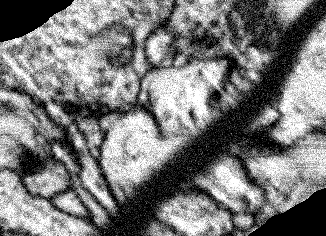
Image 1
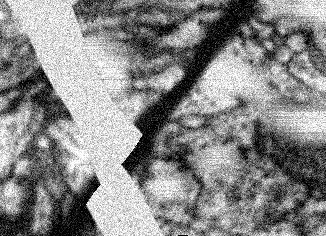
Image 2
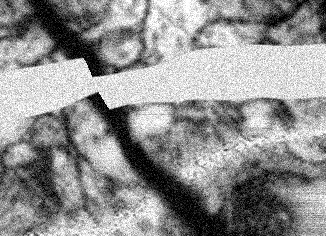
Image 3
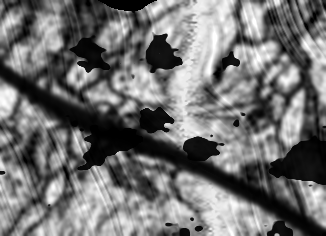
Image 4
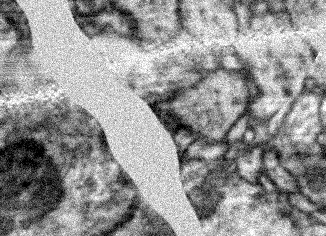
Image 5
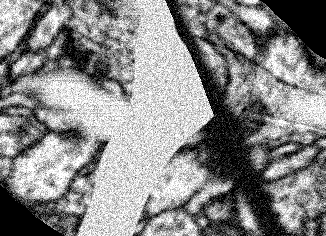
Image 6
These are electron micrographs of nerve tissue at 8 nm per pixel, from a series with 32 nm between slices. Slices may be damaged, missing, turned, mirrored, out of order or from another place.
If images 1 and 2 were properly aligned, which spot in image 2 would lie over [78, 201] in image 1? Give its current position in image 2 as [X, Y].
[35, 164]

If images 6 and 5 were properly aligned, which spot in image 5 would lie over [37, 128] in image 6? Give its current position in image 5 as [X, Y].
[108, 4]

